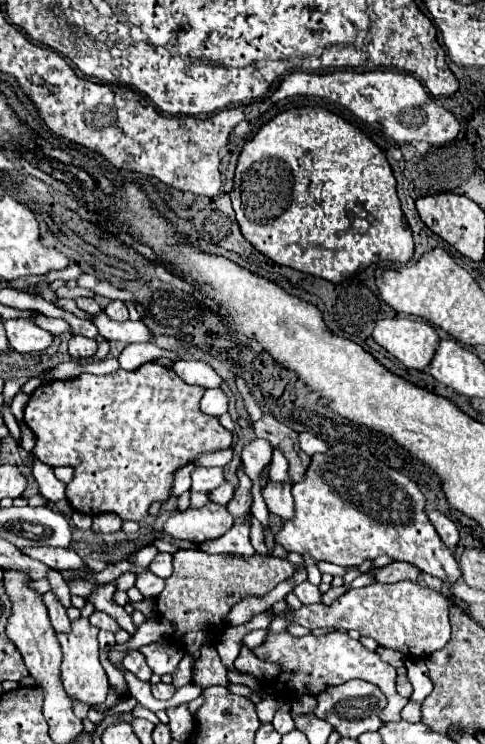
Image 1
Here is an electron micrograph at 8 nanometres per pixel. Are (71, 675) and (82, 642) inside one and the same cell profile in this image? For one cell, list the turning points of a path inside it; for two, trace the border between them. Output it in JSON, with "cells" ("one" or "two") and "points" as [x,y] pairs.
{"cells":"one","points":[[71,661]]}

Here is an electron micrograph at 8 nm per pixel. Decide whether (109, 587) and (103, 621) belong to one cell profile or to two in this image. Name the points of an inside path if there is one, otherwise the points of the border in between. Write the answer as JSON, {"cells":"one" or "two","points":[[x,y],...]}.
{"cells":"two","points":[[95,610],[105,612],[106,614],[108,614],[108,616],[111,616],[115,620],[115,623],[118,623],[118,626],[121,629]]}

